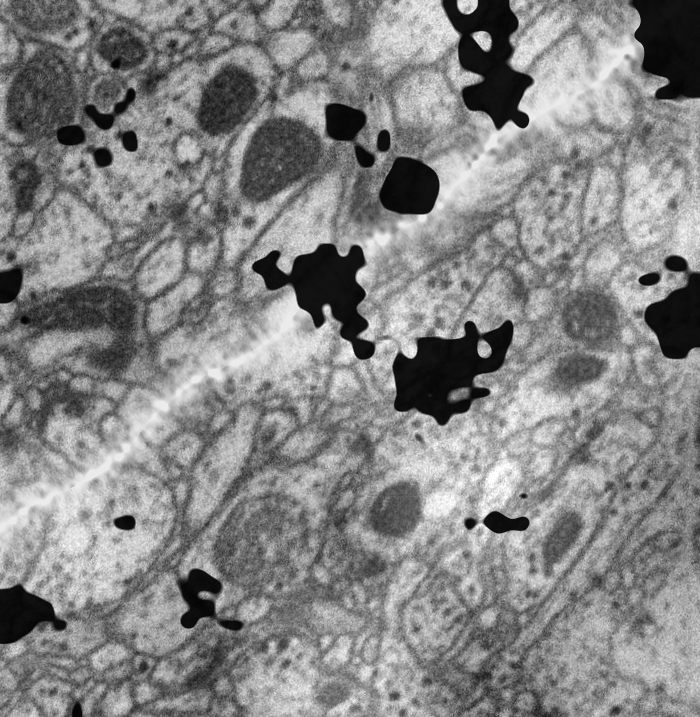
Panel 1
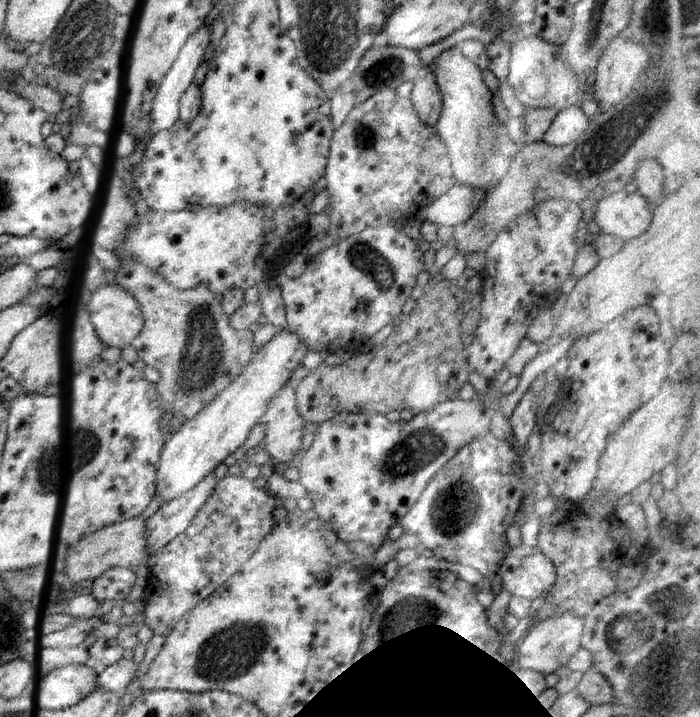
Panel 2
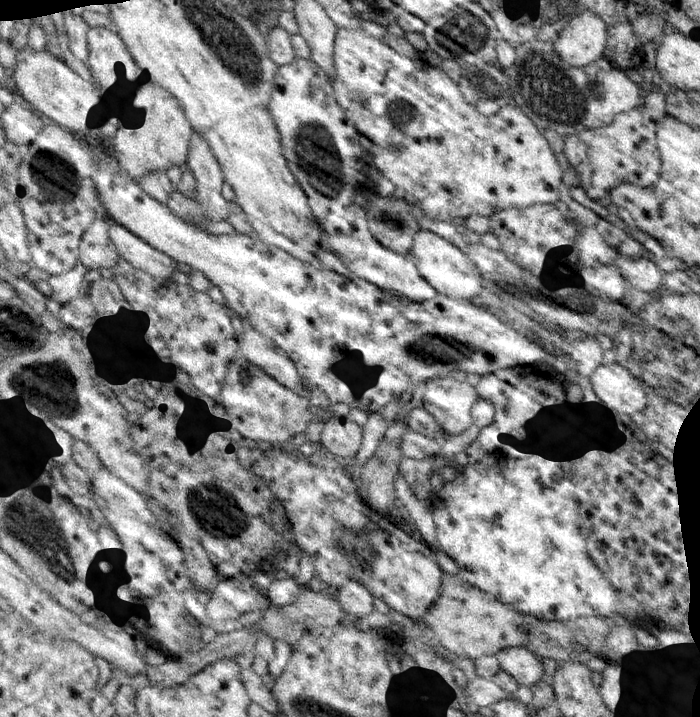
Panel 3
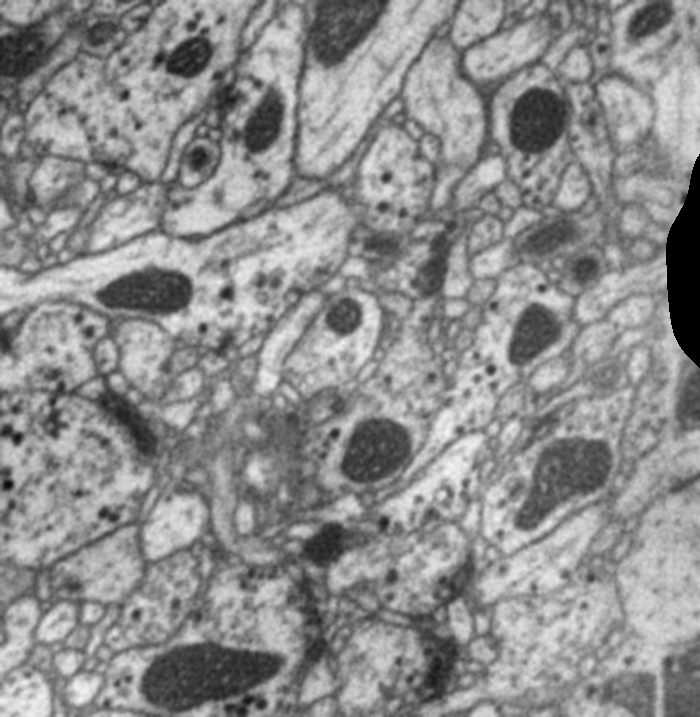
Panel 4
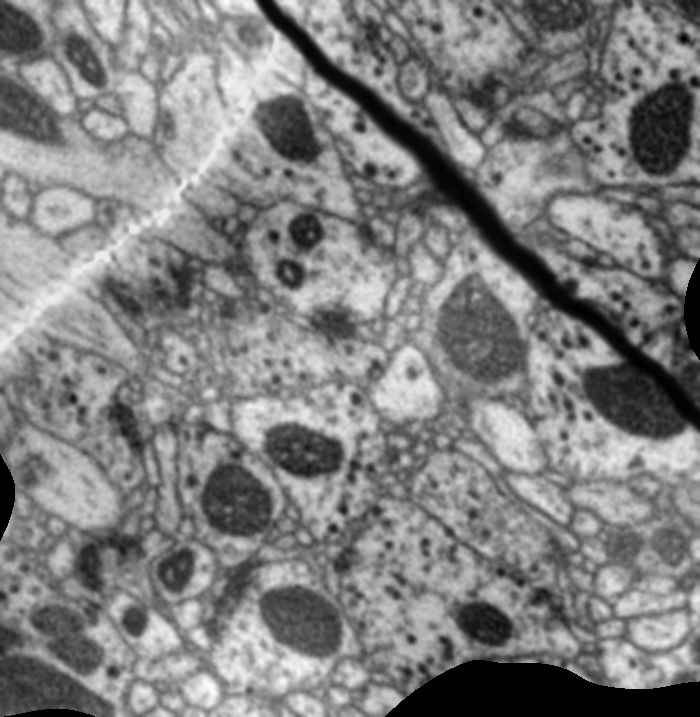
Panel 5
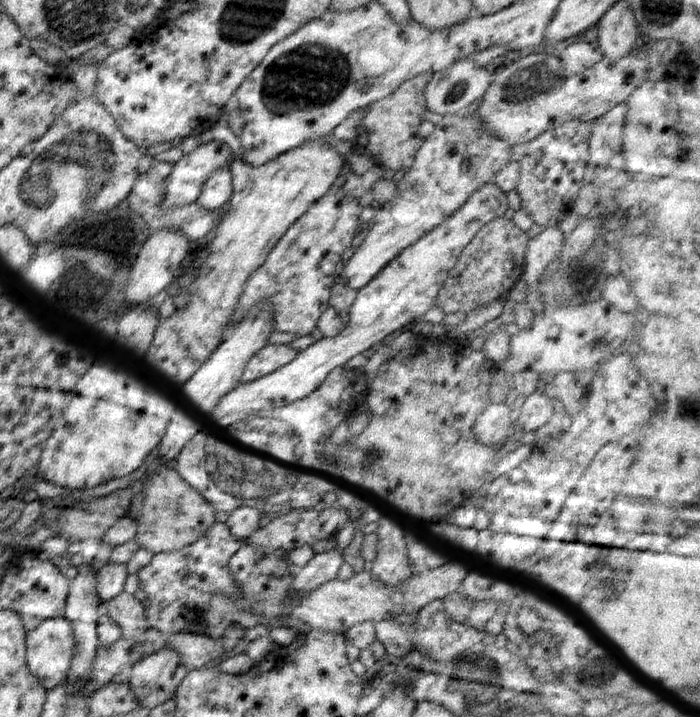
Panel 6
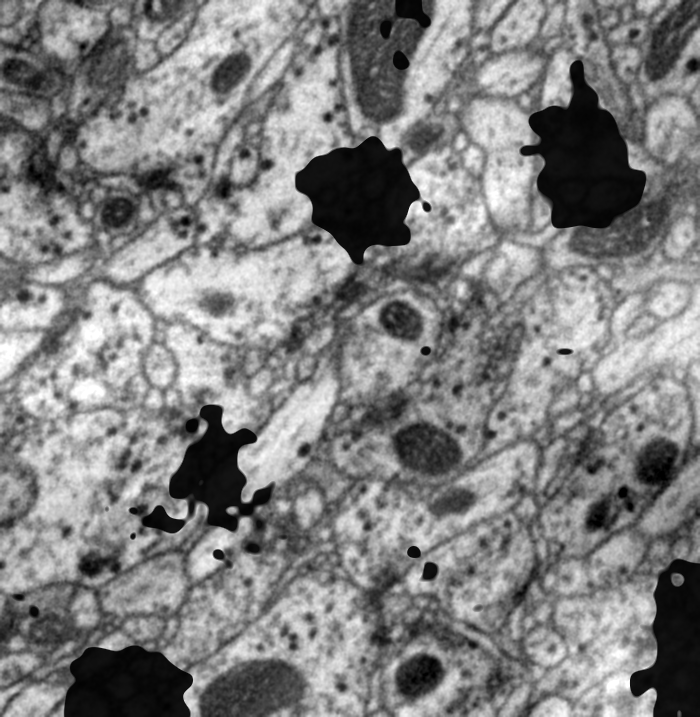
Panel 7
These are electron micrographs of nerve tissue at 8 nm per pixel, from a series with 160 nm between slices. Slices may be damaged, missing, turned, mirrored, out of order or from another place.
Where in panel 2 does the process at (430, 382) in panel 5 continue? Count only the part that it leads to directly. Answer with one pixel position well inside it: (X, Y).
(284, 425)

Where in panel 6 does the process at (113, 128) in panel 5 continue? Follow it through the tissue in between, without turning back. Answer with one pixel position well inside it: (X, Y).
(607, 133)

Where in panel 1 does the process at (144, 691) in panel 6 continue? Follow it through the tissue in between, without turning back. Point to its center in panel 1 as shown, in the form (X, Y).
(278, 685)

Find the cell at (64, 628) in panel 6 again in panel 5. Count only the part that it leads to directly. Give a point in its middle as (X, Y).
(660, 632)

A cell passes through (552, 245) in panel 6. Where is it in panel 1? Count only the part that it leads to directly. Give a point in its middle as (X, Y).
(539, 304)

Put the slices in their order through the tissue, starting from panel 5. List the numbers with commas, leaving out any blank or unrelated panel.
5, 2, 7, 4, 3, 1, 6

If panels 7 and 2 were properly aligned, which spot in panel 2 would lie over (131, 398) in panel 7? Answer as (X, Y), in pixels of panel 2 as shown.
(88, 359)

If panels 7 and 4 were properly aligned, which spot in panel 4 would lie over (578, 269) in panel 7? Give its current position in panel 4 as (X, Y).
(528, 267)

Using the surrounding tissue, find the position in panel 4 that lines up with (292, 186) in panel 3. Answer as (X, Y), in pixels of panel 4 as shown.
(298, 133)

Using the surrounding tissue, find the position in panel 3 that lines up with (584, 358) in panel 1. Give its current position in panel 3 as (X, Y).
(25, 372)

